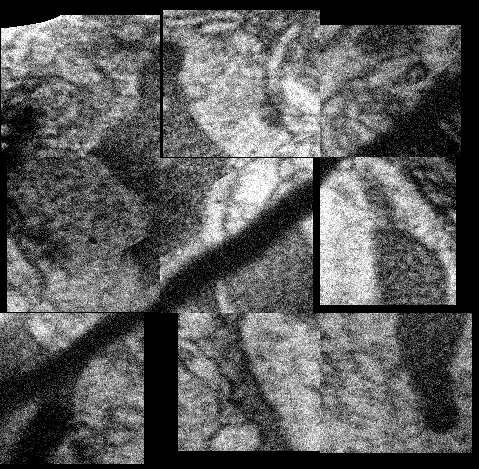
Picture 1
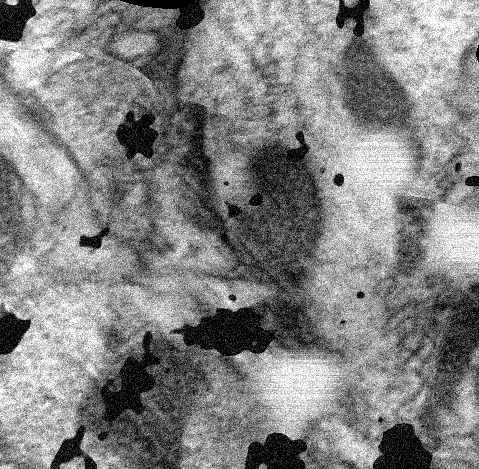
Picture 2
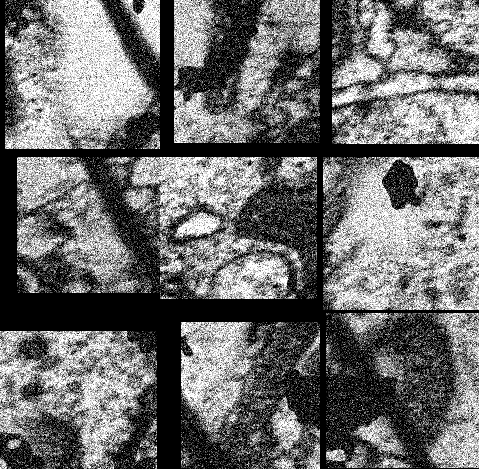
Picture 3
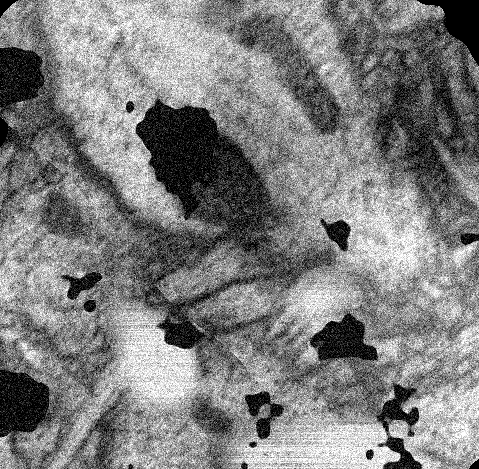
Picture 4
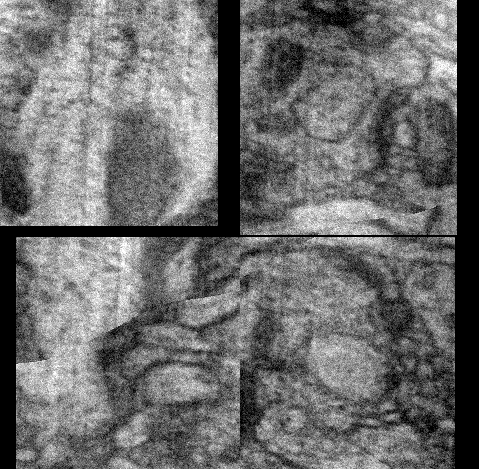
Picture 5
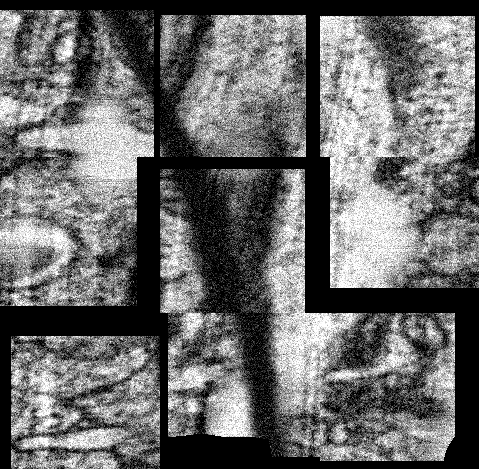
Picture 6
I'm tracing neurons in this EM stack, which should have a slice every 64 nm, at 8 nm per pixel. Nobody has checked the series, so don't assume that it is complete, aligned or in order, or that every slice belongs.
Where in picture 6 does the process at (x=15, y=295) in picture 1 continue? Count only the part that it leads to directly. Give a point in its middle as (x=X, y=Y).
(x=11, y=105)

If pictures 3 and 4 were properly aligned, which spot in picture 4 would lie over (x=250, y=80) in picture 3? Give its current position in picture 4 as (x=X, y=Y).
(x=333, y=84)

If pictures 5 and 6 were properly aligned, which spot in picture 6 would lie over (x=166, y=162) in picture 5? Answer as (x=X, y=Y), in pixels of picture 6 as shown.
(x=220, y=149)

